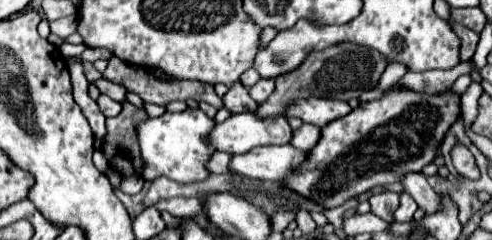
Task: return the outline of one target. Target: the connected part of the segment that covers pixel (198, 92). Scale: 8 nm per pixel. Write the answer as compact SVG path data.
M115 55L109 59L107 69L103 71L103 77L123 85L127 91L137 93L143 101L147 103L157 103L157 105L167 105L171 101L185 101L185 99L195 99L195 101L205 101L213 105L215 109L223 107L223 101L217 97L213 91L213 85L209 83L197 83L197 81L173 81L165 83L155 79L153 73L147 73L143 69L135 69Z

